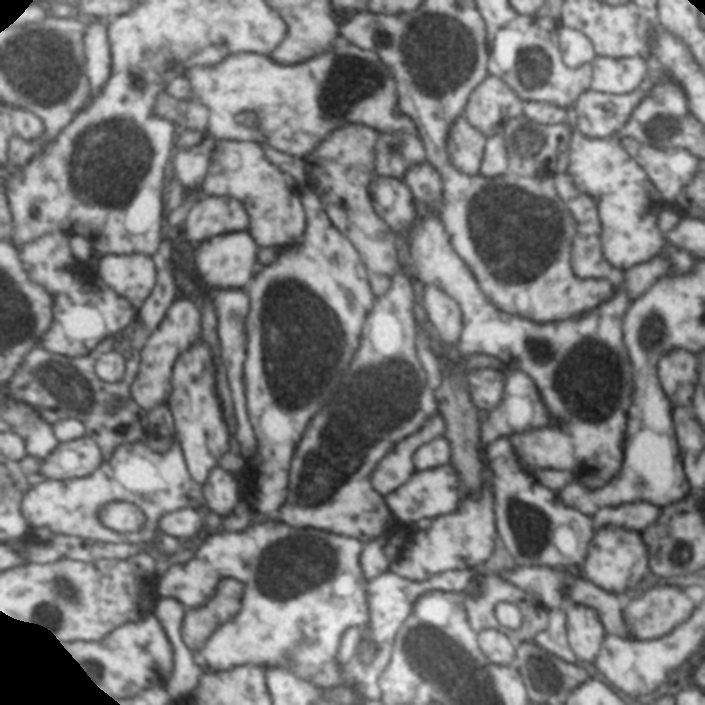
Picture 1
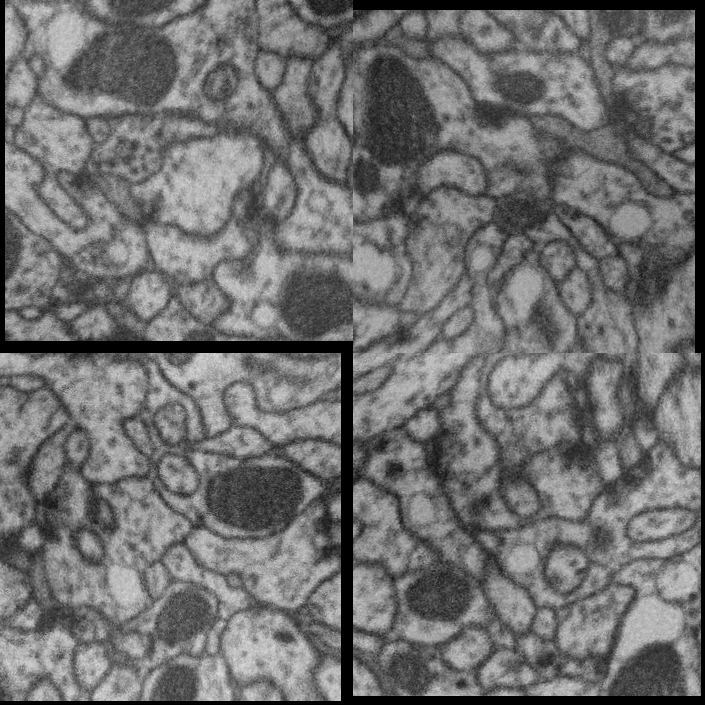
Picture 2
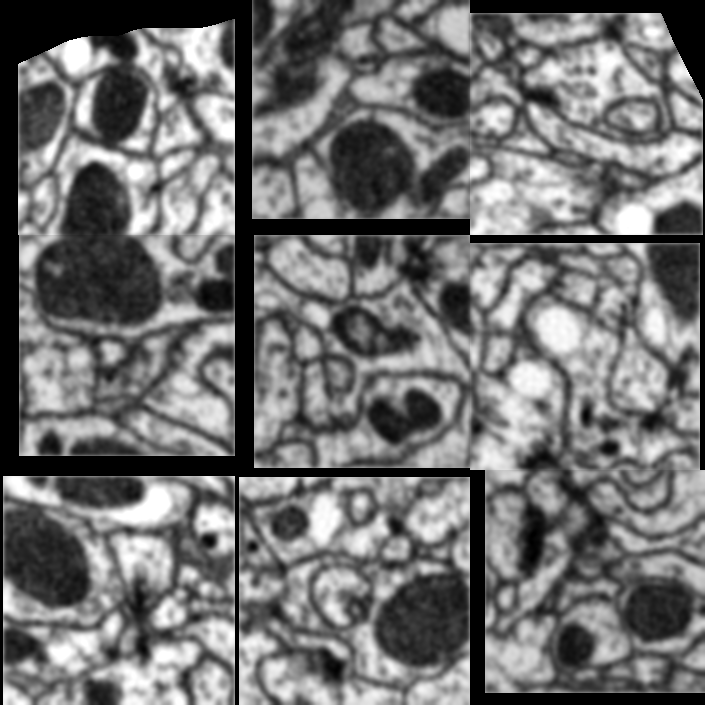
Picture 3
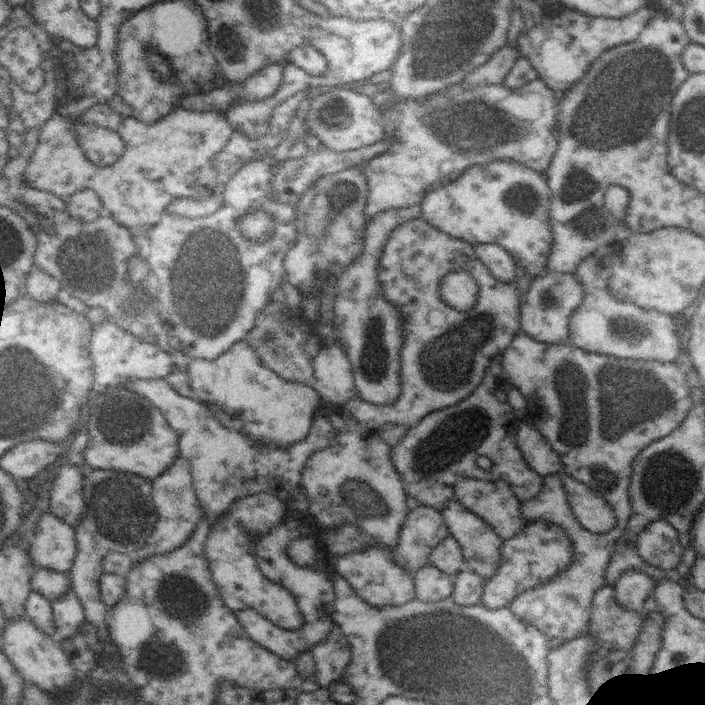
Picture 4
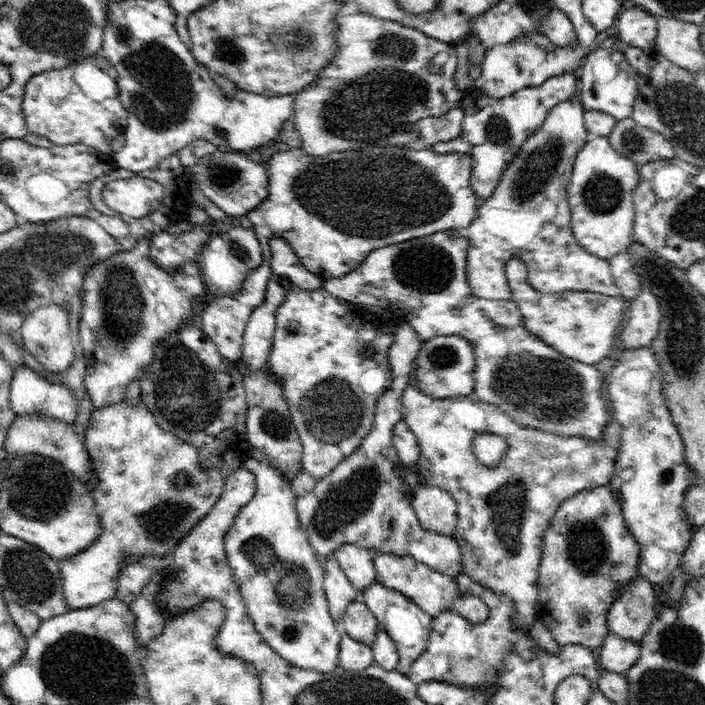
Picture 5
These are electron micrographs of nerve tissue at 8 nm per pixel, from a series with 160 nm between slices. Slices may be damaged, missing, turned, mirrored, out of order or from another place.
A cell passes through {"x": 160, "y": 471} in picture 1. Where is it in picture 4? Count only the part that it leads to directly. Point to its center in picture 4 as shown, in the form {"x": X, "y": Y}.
{"x": 465, "y": 21}

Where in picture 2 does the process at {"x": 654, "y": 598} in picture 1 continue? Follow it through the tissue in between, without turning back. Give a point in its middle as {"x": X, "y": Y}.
{"x": 357, "y": 686}

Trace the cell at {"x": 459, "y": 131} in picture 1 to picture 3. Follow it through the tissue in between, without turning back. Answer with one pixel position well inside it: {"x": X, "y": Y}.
{"x": 576, "y": 286}

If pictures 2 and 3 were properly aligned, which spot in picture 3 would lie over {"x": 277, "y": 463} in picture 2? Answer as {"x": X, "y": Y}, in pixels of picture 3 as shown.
{"x": 435, "y": 567}

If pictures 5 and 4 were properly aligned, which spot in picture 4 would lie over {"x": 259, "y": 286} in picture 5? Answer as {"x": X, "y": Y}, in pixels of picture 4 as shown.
{"x": 359, "y": 229}

